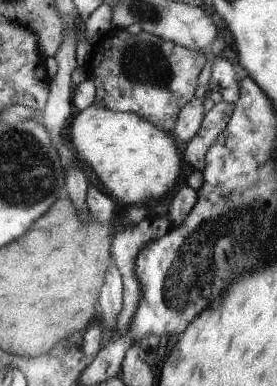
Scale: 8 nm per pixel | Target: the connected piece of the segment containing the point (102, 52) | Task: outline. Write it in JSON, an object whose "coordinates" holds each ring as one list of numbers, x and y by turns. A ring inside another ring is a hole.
{"coordinates":[[113,28,110,32,105,34,104,39,100,43,94,44,91,47,91,55,87,63,84,65,83,69,88,77,92,79,95,85,95,96,94,96,94,105,97,105,98,108,106,108,115,112,130,112,144,118,148,123,155,125,158,129,162,131,171,133,174,129,175,121,180,111,180,108,190,99,193,98,194,89,196,89,196,77,202,67,206,63,206,58,204,58,203,52,198,52,196,50,189,50,185,47,179,46,174,42,164,41,158,36,153,36,152,34,143,32,140,30,137,34,129,34,124,28]]}

